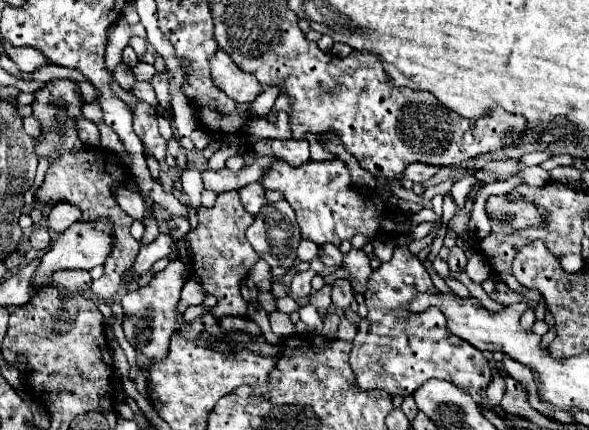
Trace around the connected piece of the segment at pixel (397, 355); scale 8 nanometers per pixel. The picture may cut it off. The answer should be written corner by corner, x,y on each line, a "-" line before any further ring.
397,246
393,260
381,264
369,278
365,296
369,314
367,320
359,322
359,332
353,340
349,358
359,390
375,388
385,390
391,396
411,396
417,386
431,378
439,378
465,388
479,406
485,404
491,408
485,400
485,392
479,392
485,390
491,380
491,366
487,358
469,342
449,334
449,330
445,330
445,316
435,306
423,314
413,314
409,310
409,302
421,292
439,294
423,262
409,254
407,246

